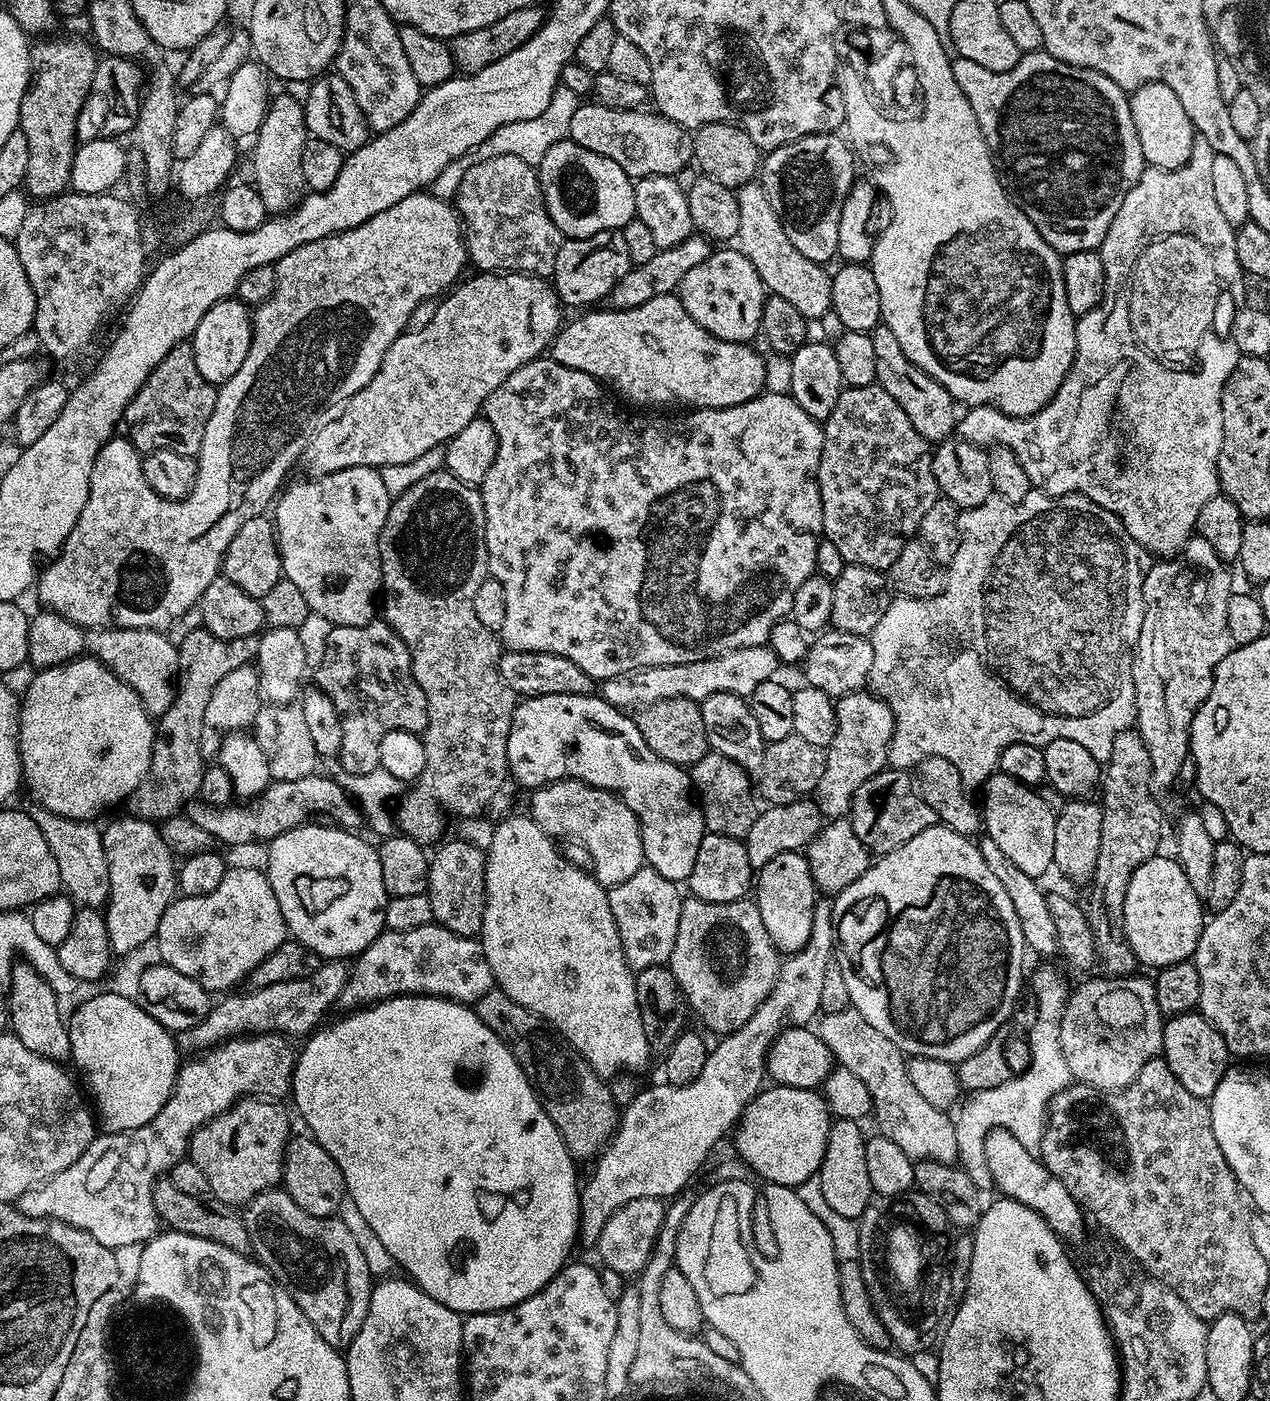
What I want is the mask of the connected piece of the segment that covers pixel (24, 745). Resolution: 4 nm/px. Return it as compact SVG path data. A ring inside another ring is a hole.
M77 658L66 664L59 664L53 668L46 668L35 673L36 677L28 684L24 696L22 692L22 703L20 704L20 767L22 769L22 780L32 791L33 801L47 811L62 818L74 819L76 821L91 821L92 816L104 812L107 808L115 806L119 800L127 801L135 792L138 785L144 781L144 775L148 772L150 758L152 757L152 741L154 739L154 720L148 715L142 706L138 694L130 686L123 684L110 669L102 662L91 658Z

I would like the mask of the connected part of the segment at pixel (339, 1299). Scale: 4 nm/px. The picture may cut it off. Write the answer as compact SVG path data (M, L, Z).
M279 1187L249 1200L243 1205L242 1215L255 1259L294 1298L302 1314L310 1318L310 1326L322 1334L327 1344L337 1350L347 1349L358 1330L362 1330L362 1322L366 1322L374 1277L344 1221L336 1216L306 1214Z

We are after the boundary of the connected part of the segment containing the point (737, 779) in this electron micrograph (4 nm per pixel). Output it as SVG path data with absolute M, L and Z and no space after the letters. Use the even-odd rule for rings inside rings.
M711 750L696 764L691 765L690 784L698 797L698 807L704 813L704 826L708 832L737 838L747 837L752 821L758 815L758 807L752 801L754 784L748 780L751 780L749 773L742 766Z

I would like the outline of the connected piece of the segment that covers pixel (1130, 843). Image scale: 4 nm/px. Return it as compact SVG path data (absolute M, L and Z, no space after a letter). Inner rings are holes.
M1135 727L1125 728L1114 738L1114 748L1110 750L1106 768L1102 846L1090 881L1092 893L1086 899L1086 911L1094 934L1097 961L1102 966L1104 964L1103 969L1113 976L1131 976L1137 971L1138 961L1134 950L1130 950L1124 929L1126 890L1130 886L1130 878L1134 878L1134 870L1161 851L1160 831L1166 817L1152 792L1150 750L1146 750L1146 742L1142 742Z

